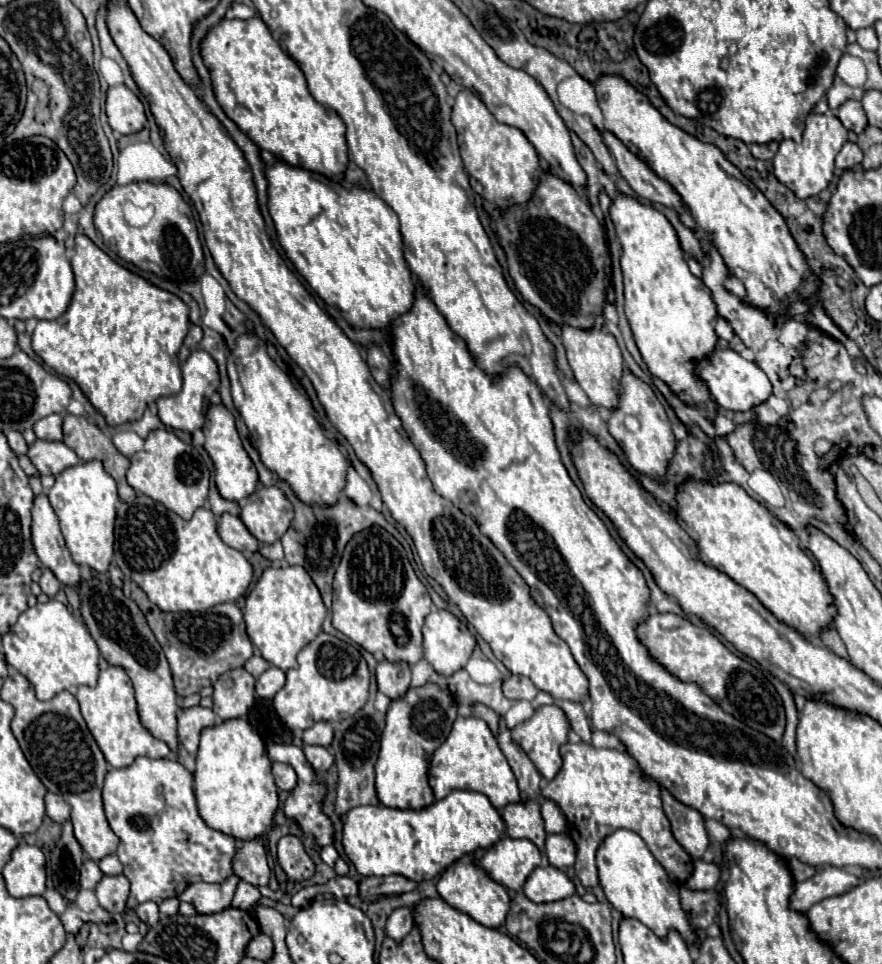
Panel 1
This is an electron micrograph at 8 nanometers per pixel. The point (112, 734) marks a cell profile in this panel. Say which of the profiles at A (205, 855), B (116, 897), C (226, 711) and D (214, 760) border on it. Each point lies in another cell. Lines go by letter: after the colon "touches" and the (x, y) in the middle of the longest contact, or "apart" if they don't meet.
A: touches (135, 758)
B: apart
C: apart
D: apart

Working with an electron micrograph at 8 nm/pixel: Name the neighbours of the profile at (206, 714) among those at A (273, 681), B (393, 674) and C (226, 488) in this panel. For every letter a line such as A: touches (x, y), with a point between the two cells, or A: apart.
A: apart
B: apart
C: apart

